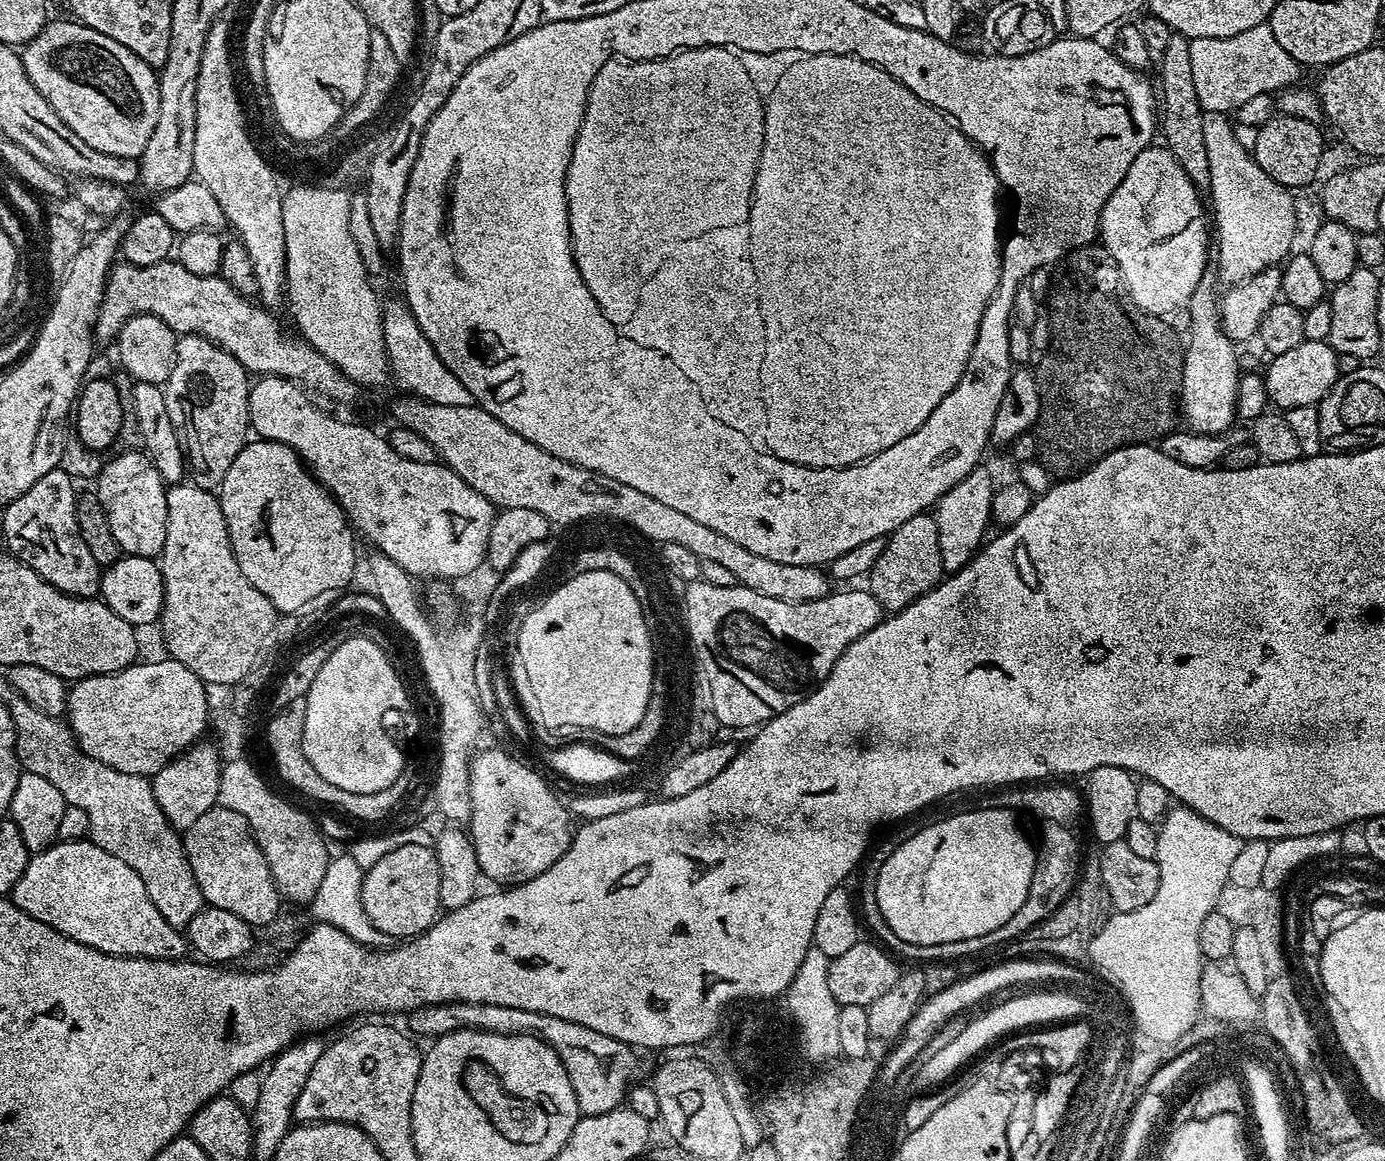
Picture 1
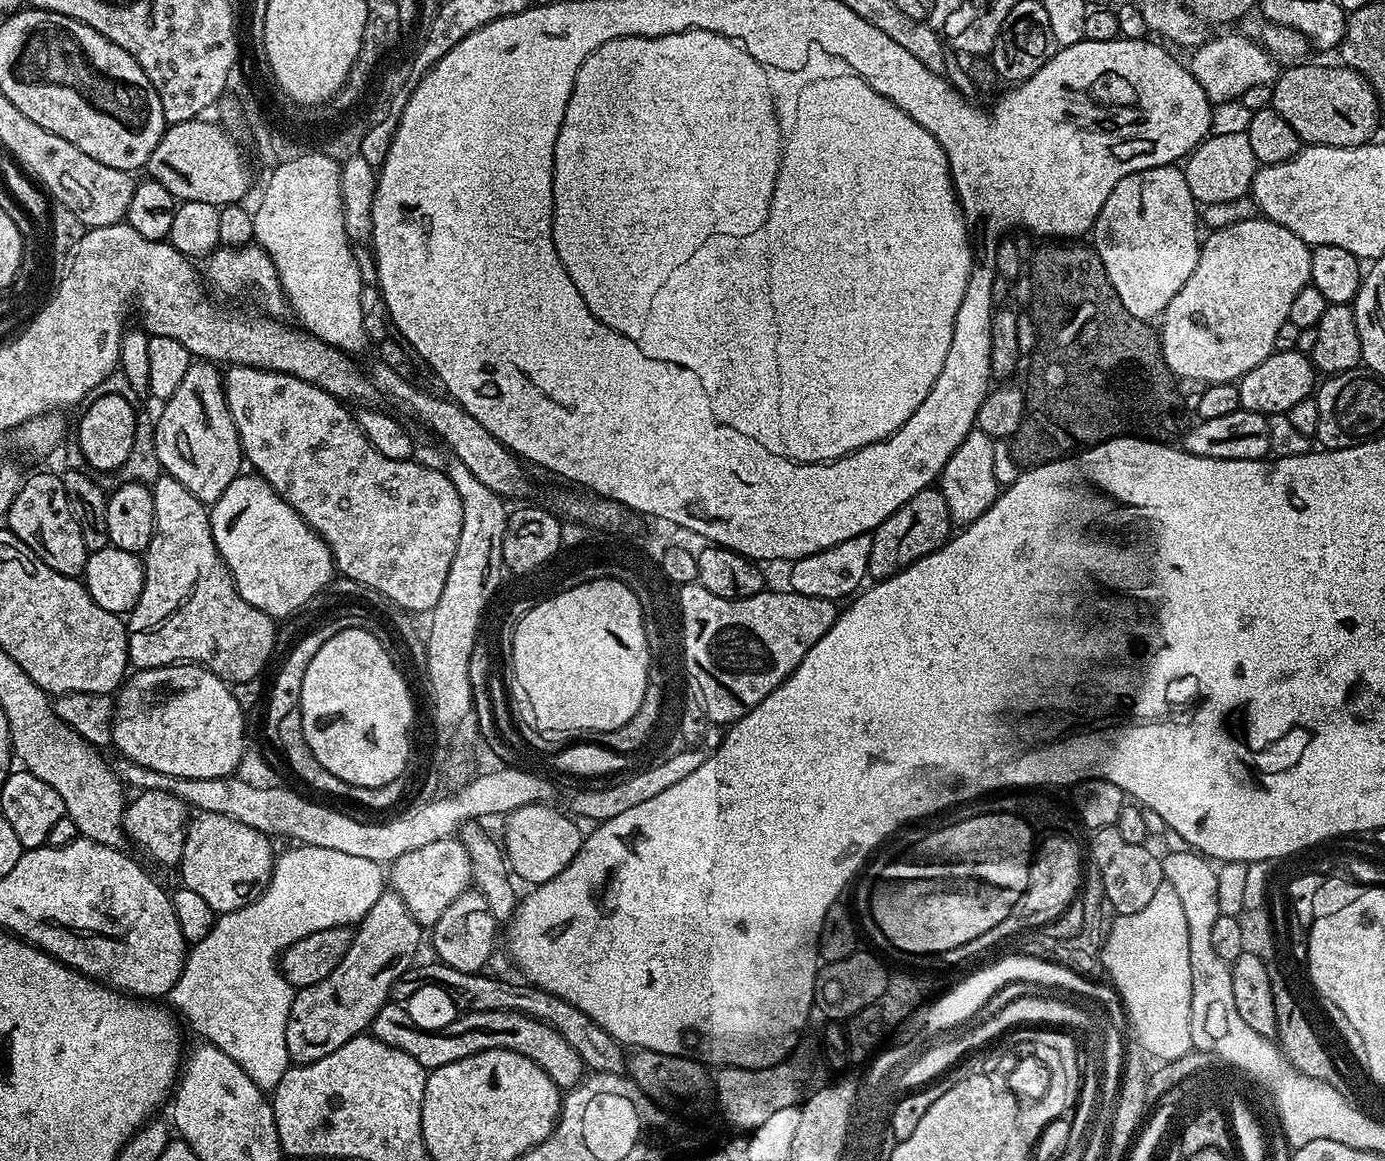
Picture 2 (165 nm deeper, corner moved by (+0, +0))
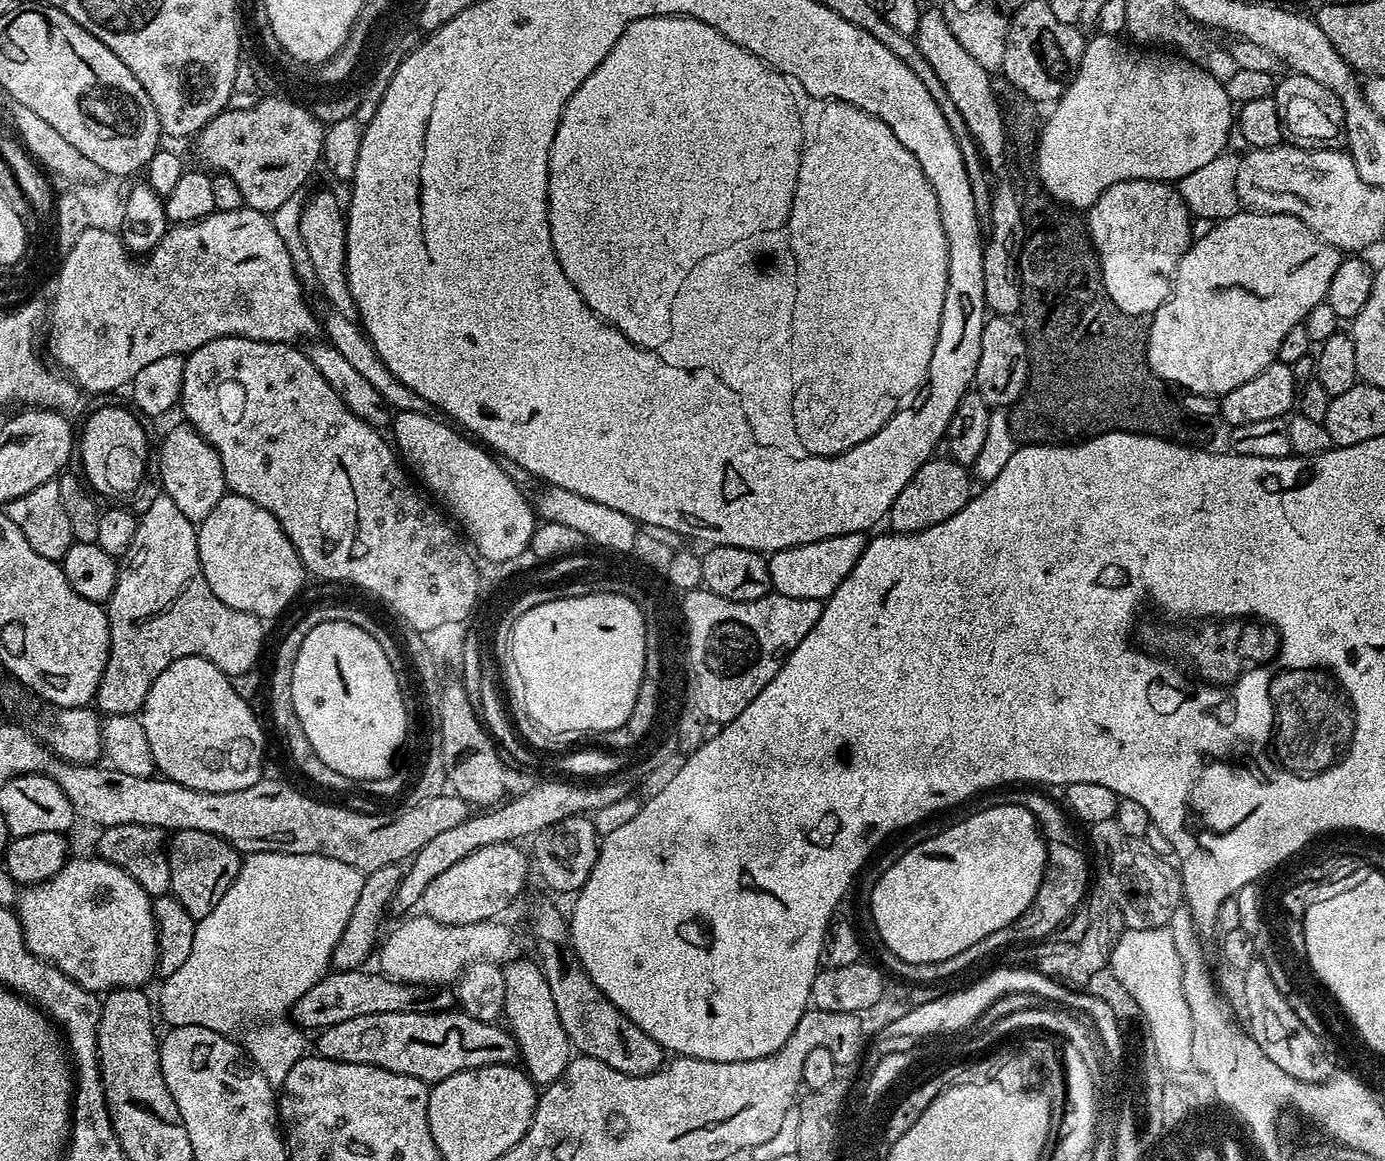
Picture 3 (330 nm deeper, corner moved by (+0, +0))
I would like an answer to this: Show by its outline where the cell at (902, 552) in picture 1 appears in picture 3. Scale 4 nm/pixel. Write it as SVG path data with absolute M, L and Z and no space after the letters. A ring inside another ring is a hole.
M951 458L943 459L927 460L918 474L914 474L914 478L902 486L902 494L894 498L886 517L887 523L892 523L892 532L921 532L938 522L946 522L946 518L954 518L954 514L958 514L958 510L968 504L974 492L969 469Z

